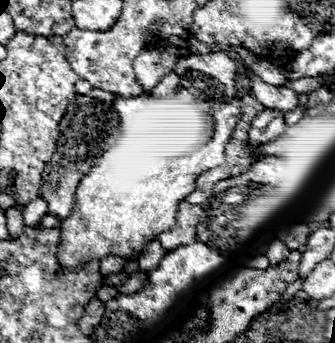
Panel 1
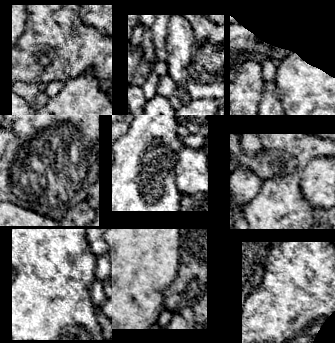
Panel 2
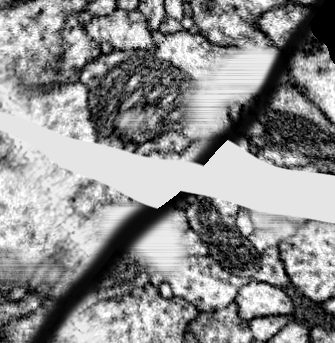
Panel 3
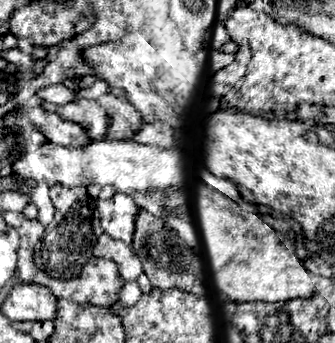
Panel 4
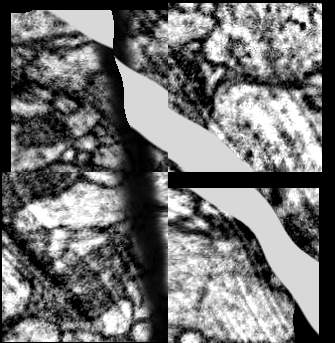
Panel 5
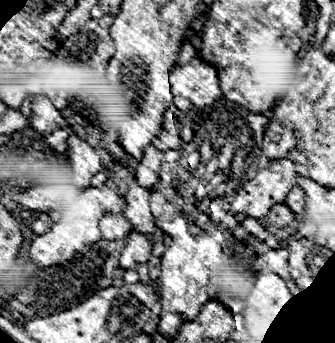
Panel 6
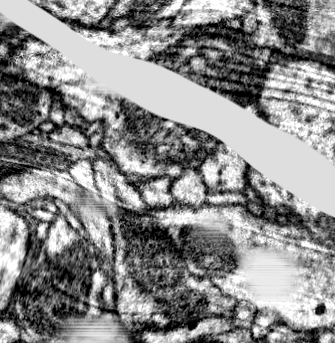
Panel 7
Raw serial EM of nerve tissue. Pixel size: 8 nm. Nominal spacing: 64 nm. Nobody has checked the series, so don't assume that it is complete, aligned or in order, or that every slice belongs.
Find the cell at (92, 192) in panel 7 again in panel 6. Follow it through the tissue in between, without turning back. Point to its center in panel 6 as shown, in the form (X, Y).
(113, 227)

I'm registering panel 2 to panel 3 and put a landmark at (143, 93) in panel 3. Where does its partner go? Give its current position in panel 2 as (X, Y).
(51, 166)

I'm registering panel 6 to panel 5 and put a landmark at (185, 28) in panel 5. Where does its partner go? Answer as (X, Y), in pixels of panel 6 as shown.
(277, 175)

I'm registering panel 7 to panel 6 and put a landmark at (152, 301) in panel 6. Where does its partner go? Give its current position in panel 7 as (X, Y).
(47, 89)

